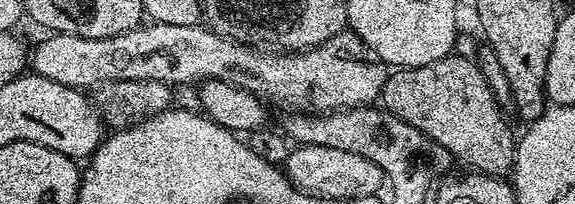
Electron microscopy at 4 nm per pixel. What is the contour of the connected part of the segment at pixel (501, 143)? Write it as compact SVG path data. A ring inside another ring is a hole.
M456 55L443 56L438 58L438 62L430 62L426 66L395 69L389 75L382 93L383 107L402 118L402 122L410 122L414 130L422 130L426 138L438 142L438 146L442 146L452 155L453 161L460 163L461 160L462 163L476 168L472 170L485 176L507 177L516 164L517 137L512 137L512 128L504 117L505 109L495 100L477 61Z

